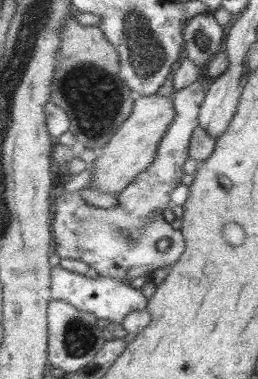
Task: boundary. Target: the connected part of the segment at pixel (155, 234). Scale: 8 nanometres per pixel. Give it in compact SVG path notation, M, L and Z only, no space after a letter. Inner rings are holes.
M200 80L187 85L184 89L175 91L171 101L176 110L176 115L172 123L168 126L164 137L160 140L156 157L153 164L142 173L139 173L134 181L131 181L118 194L118 204L110 209L96 208L86 202L77 192L66 192L54 196L54 245L56 253L64 259L77 259L87 263L101 276L113 277L114 279L134 279L149 275L155 269L164 269L171 266L184 253L185 241L183 233L174 229L172 224L164 220L164 210L172 206L170 193L181 184L184 163L189 159L188 148L191 137L196 126L199 125L199 109L202 101L205 99L204 85ZM161 240L168 241L169 248L166 251L160 251L157 248Z

